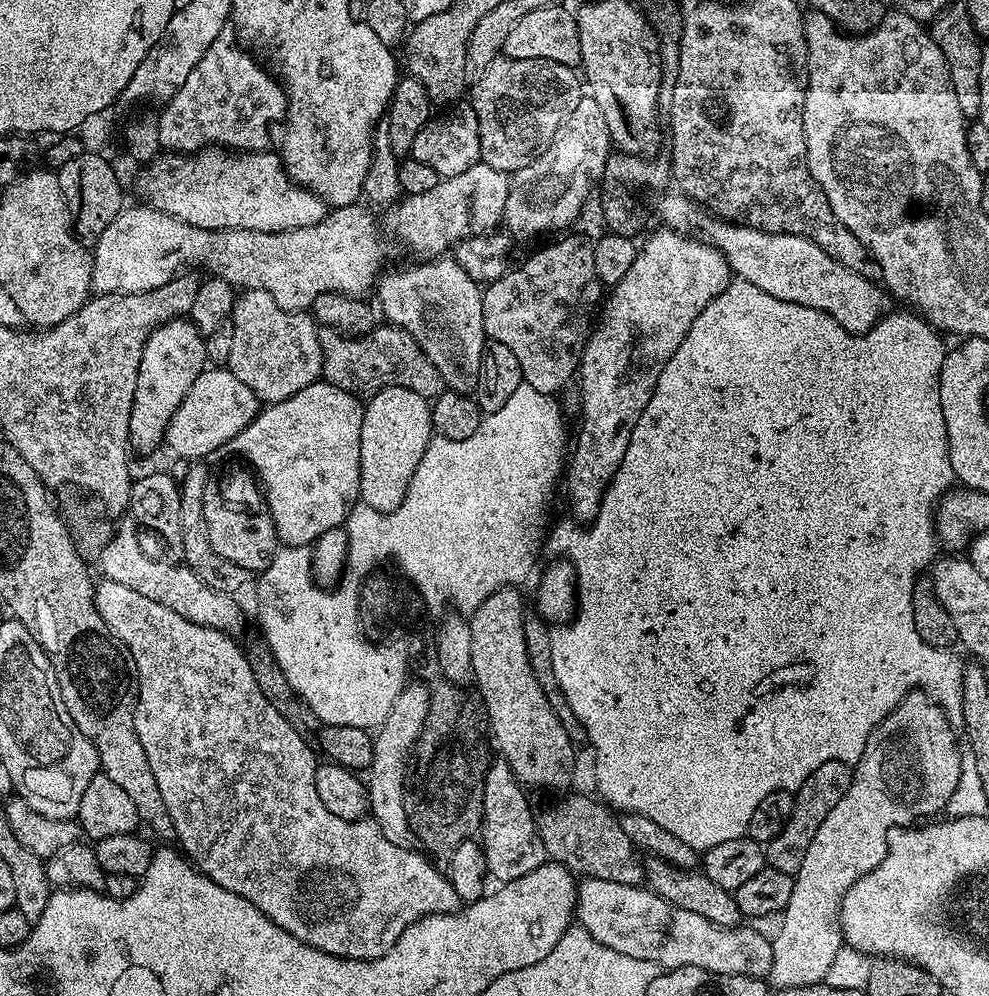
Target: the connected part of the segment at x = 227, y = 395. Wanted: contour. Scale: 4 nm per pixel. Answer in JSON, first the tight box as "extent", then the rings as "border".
{"extent":[167,367,261,461],"border":[[[205,367],[204,371],[198,374],[198,378],[194,378],[194,386],[190,386],[182,406],[178,406],[178,410],[172,416],[172,421],[168,423],[167,447],[170,446],[178,455],[185,456],[185,461],[203,461],[208,458],[204,456],[218,451],[219,448],[223,449],[228,441],[233,440],[254,419],[261,408],[261,401],[256,399],[254,390],[250,390],[250,386],[246,386],[246,382],[238,382],[238,378],[234,378],[234,374],[227,367]]]}

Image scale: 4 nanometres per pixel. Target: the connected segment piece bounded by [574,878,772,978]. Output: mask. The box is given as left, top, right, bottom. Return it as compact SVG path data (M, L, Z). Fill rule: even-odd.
M581 879L576 889L574 916L578 924L580 920L581 926L592 935L589 937L595 943L610 950L618 950L618 954L626 954L630 958L642 958L664 970L698 966L714 974L764 978L772 965L772 941L767 935L764 937L762 933L755 932L752 928L744 928L745 926L722 928L702 918L702 914L690 914L690 910L682 910L666 902L647 886Z

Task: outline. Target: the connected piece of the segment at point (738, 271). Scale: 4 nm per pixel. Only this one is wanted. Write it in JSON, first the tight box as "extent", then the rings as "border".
{"extent":[656,191,885,334],"border":[[[671,191],[656,204],[656,212],[661,220],[659,223],[671,228],[673,232],[699,238],[711,248],[719,250],[726,258],[733,277],[754,282],[758,290],[766,290],[766,294],[782,302],[794,302],[822,310],[827,316],[834,318],[834,322],[838,322],[842,330],[853,334],[869,332],[881,316],[885,315],[885,293],[873,281],[854,274],[846,266],[830,258],[830,254],[826,254],[814,242],[801,236],[763,232],[741,224],[732,224],[701,208],[683,192]]]}

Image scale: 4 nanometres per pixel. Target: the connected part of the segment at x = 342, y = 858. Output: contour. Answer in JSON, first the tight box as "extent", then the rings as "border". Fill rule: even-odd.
{"extent":[95,578,462,960],"border":[[[107,578],[101,581],[101,584],[99,581],[95,585],[98,614],[102,614],[106,626],[110,626],[112,633],[130,650],[138,670],[140,697],[136,699],[136,717],[134,718],[134,726],[138,730],[138,742],[142,742],[142,750],[146,750],[150,770],[155,780],[158,781],[158,790],[162,790],[162,802],[166,802],[166,810],[172,819],[172,825],[176,831],[175,839],[180,840],[179,847],[183,855],[205,876],[208,876],[218,886],[258,906],[258,910],[262,910],[266,918],[270,918],[278,927],[286,930],[302,943],[312,948],[321,948],[324,952],[335,956],[344,956],[347,960],[378,958],[386,954],[386,950],[390,950],[390,946],[394,946],[394,942],[402,938],[406,926],[418,922],[418,918],[430,914],[454,912],[461,907],[462,902],[454,886],[441,869],[439,872],[435,868],[437,865],[431,859],[425,858],[419,851],[418,853],[412,852],[416,850],[411,847],[390,842],[390,838],[386,838],[386,834],[378,830],[376,821],[371,818],[358,820],[338,818],[338,814],[330,814],[330,810],[322,806],[322,798],[318,798],[318,786],[316,785],[317,753],[298,736],[297,730],[294,730],[283,714],[266,700],[266,694],[258,688],[258,681],[254,678],[245,649],[241,645],[236,645],[232,641],[235,639],[229,633],[190,622],[182,618],[182,614],[174,614],[174,610],[150,598],[142,598],[142,594],[138,594],[138,590],[130,590],[130,586],[122,586]]]}

